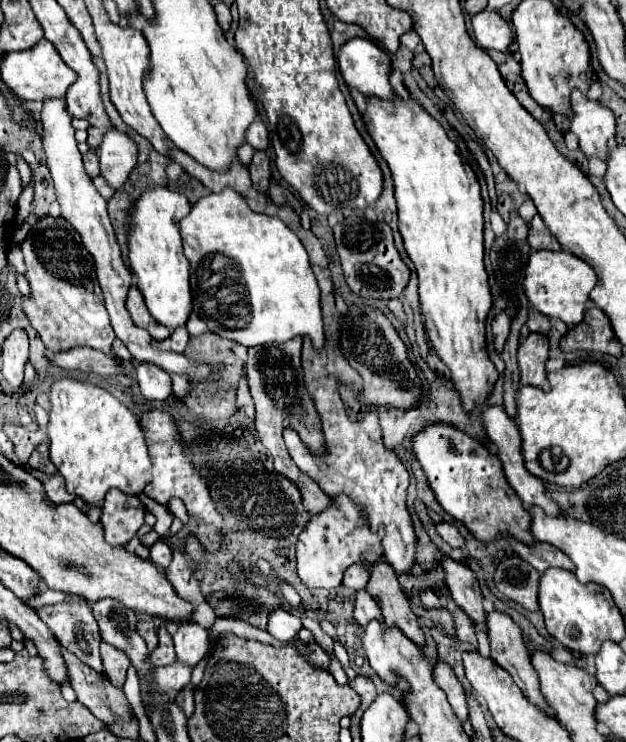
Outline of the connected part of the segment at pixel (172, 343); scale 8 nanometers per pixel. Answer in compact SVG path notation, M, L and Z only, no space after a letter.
M185 328L173 330L173 334L169 336L169 350L173 350L173 352L183 352L185 346L187 346L187 340L189 340L189 334L187 334Z

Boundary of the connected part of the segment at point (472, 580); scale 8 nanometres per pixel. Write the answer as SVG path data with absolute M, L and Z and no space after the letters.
M445 556L441 560L441 566L445 568L445 582L447 588L457 602L457 606L477 624L485 626L485 610L483 610L483 594L479 588L479 582L471 568L465 564Z

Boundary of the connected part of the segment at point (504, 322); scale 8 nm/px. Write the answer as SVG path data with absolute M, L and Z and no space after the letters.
M505 312L497 314L493 324L491 324L491 332L495 336L495 348L497 348L497 352L503 350L503 344L505 344L507 336L509 336L509 328L511 328L511 318Z

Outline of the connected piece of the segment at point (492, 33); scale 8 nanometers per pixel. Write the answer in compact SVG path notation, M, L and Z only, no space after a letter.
M483 10L473 16L473 34L477 44L485 50L507 50L513 40L509 24L493 10Z

